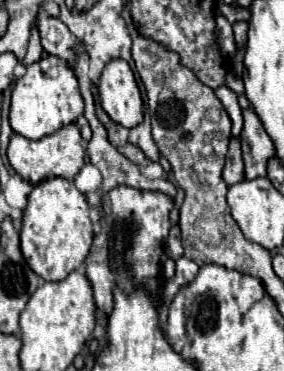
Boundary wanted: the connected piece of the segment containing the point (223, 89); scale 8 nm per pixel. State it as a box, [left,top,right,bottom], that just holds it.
[215,86,243,136]

